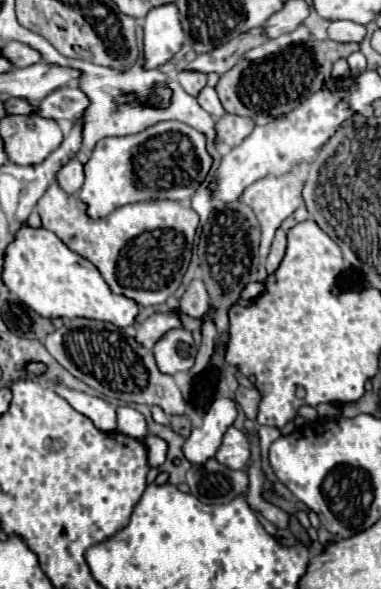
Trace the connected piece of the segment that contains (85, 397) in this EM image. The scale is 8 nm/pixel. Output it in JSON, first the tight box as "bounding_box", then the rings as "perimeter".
{"bounding_box":[54,380,116,432],"perimeter":[[[58,380],[54,382],[54,390],[64,400],[68,400],[68,404],[74,410],[88,416],[98,430],[102,430],[102,432],[114,432],[116,430],[116,408],[112,404],[108,404],[104,398],[92,396],[92,394],[86,394],[86,392],[78,392],[74,388],[64,386]]]}

